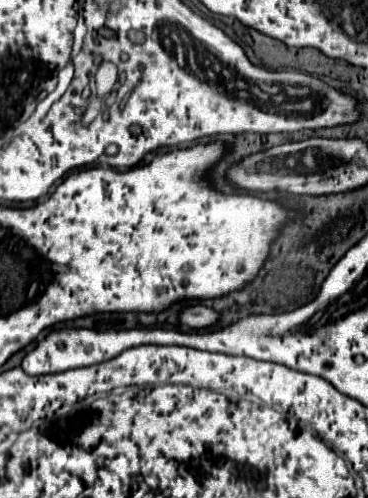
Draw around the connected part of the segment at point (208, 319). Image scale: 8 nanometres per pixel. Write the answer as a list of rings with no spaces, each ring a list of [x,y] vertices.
[[[189,305],[181,313],[181,323],[191,329],[207,329],[219,321],[219,313],[205,305]]]

